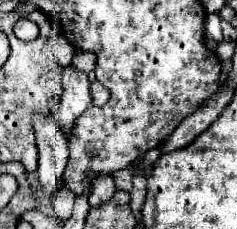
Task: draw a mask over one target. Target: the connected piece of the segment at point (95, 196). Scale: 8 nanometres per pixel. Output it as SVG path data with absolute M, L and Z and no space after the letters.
M100 174L100 178L96 178L96 182L92 182L92 194L90 194L88 202L90 202L90 206L102 204L104 200L110 200L114 192L116 192L116 186L114 186L112 176Z

